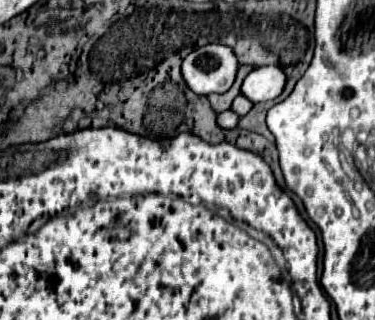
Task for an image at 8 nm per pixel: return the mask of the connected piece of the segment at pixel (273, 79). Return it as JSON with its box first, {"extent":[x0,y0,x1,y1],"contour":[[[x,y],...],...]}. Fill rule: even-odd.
{"extent":[241,65,287,103],"contour":[[[267,65],[267,67],[255,67],[243,81],[241,93],[253,101],[253,103],[263,103],[277,99],[287,83],[287,75],[281,67]]]}

